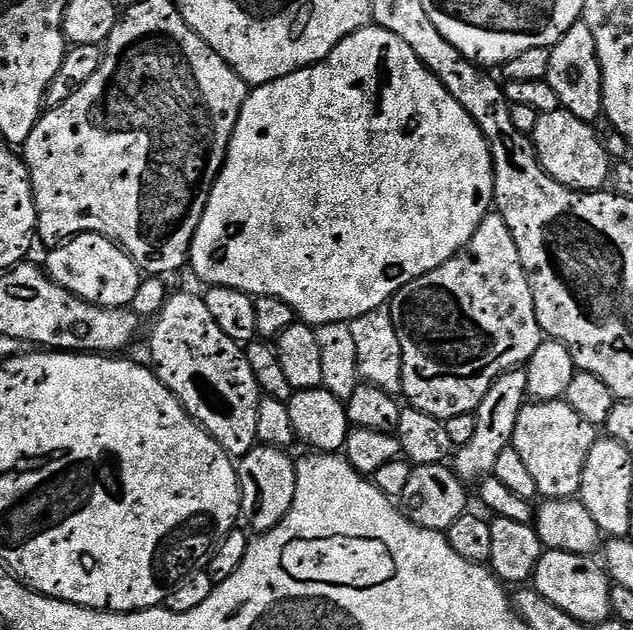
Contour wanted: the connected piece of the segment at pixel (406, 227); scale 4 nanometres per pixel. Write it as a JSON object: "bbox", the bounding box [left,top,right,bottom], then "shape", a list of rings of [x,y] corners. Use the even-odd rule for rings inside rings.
{"bbox":[188,25,493,329],"shape":[[[371,25],[340,41],[328,58],[296,73],[288,73],[288,77],[253,88],[247,94],[230,138],[222,171],[212,185],[204,217],[200,217],[200,225],[194,234],[188,267],[194,270],[196,278],[203,279],[210,287],[240,289],[251,297],[280,297],[280,301],[292,305],[301,322],[315,329],[329,323],[350,324],[364,313],[389,304],[394,294],[416,277],[424,277],[424,273],[444,265],[444,261],[468,245],[472,233],[476,233],[493,207],[492,153],[484,133],[480,133],[480,125],[472,121],[468,109],[464,109],[464,105],[444,89],[440,80],[422,64],[416,53],[412,53],[412,49],[408,49],[408,45],[404,45],[404,41],[400,41],[400,37],[396,37],[396,33]]]}

